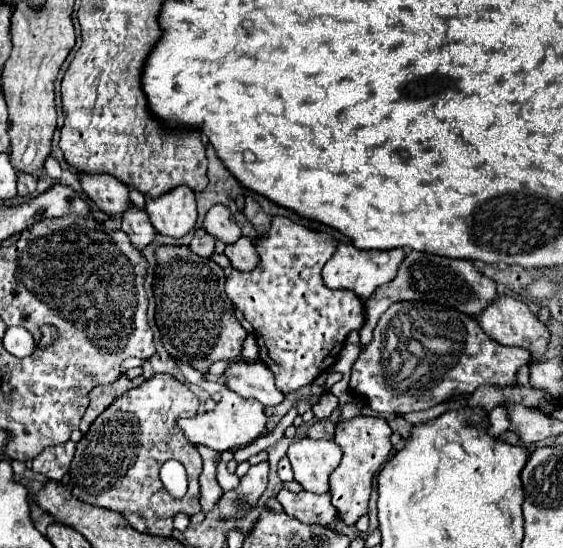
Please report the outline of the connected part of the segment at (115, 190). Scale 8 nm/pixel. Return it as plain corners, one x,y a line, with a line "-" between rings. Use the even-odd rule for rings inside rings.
79,173
79,183
87,197
113,217
121,215
131,203
125,185
109,173

